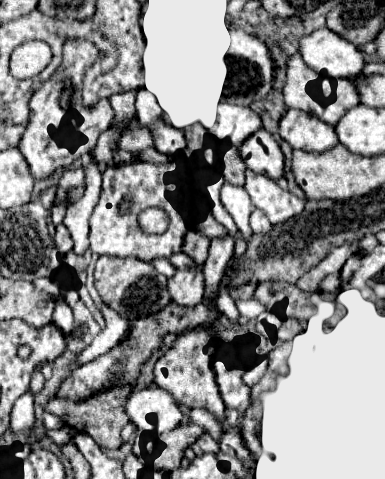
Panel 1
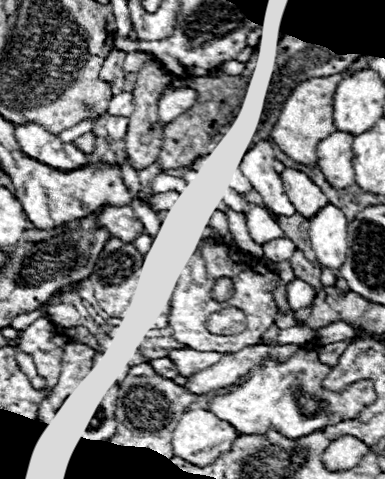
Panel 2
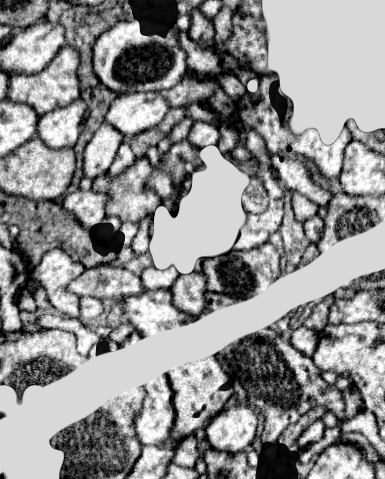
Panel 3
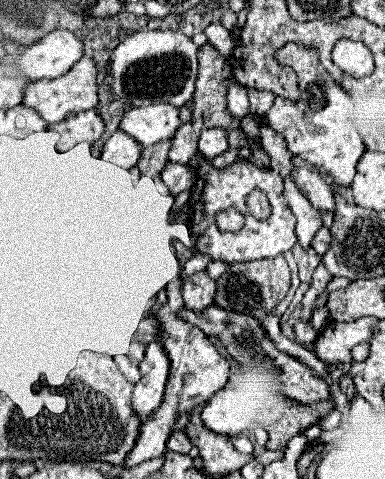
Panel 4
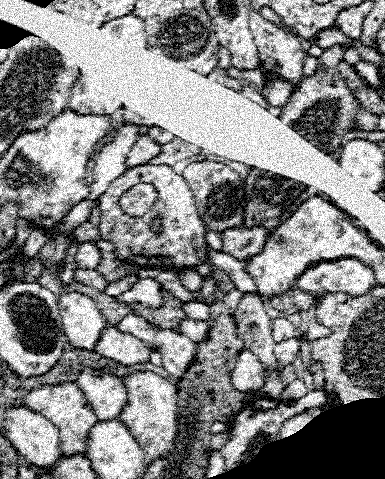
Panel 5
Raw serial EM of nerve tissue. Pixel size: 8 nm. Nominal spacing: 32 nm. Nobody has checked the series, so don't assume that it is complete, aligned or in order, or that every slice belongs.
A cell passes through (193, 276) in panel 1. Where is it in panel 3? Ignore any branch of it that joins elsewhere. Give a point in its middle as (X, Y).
(189, 292)

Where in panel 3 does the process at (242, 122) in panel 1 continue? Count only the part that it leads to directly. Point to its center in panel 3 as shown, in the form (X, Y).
(132, 114)

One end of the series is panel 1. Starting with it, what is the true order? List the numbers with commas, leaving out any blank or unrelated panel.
1, 4, 2, 5, 3

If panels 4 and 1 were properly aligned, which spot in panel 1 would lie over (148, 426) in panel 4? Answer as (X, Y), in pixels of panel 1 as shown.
(236, 426)

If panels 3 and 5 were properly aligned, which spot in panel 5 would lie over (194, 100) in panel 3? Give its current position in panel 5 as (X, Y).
(57, 271)

